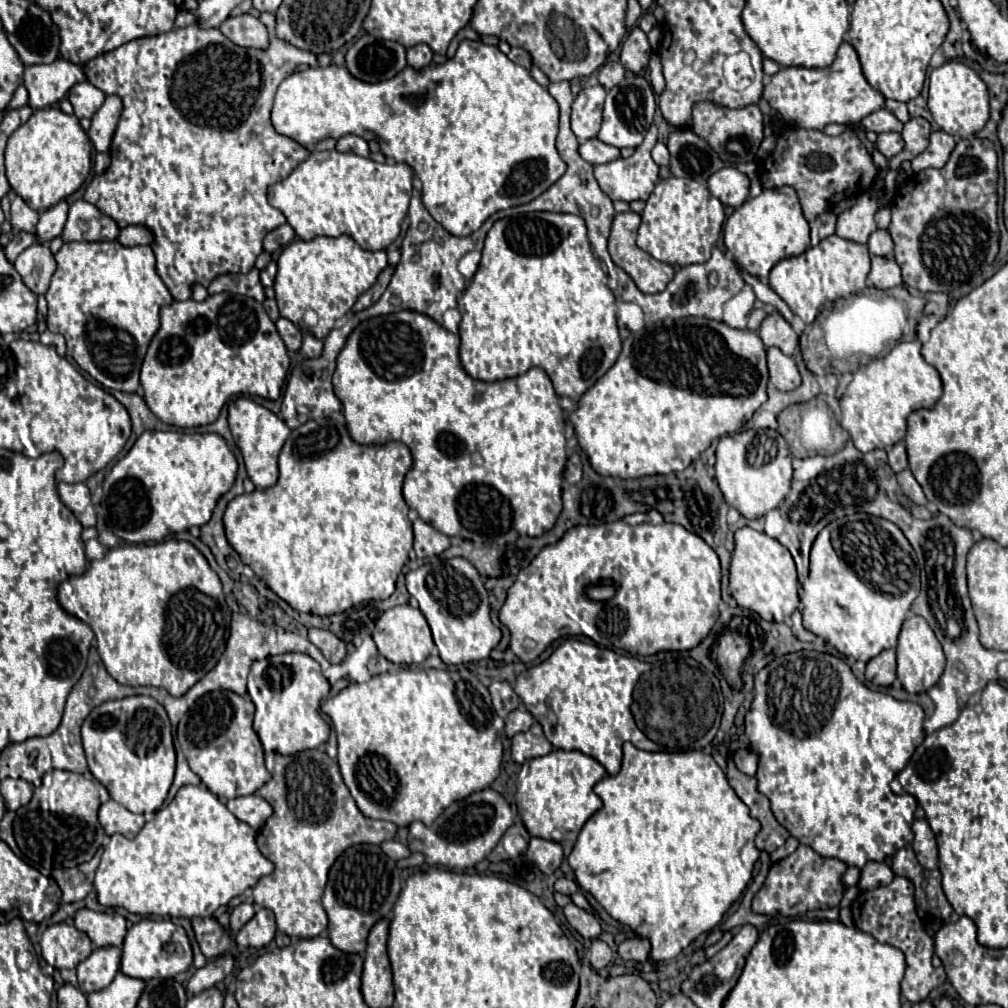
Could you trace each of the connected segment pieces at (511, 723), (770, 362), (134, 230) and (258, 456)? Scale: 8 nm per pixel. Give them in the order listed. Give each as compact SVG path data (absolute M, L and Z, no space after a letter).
M521 707L521 709L513 711L513 713L505 719L505 735L507 735L507 737L513 737L513 735L529 729L531 723L533 723L531 715Z
M767 347L767 367L769 367L769 381L781 389L791 391L801 385L801 375L797 371L797 365L791 357L783 355L777 347Z
M129 225L121 229L119 241L123 245L153 245L153 233L143 225Z
M247 397L233 399L229 403L227 411L229 411L229 429L233 433L237 447L241 449L249 479L255 483L255 487L261 487L261 489L273 487L279 477L277 457L279 457L281 447L287 441L291 429L275 413L271 413L269 409L265 409L263 405L257 405L253 399L247 399Z

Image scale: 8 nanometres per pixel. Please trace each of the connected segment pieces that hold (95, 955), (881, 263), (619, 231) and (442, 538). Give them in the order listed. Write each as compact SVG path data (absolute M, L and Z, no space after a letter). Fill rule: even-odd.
M101 947L95 949L85 961L77 965L79 987L85 993L105 989L119 971L121 947Z
M871 257L871 271L867 279L877 289L891 289L903 283L899 265L895 263L895 259L887 257Z
M625 211L625 213L615 213L613 217L613 225L611 225L611 235L609 235L609 255L613 259L615 265L619 265L625 273L631 275L631 279L635 281L635 285L643 291L643 293L659 293L667 287L667 283L673 279L675 271L671 265L661 263L657 259L653 259L649 253L645 253L643 249L637 247L635 237L637 237L637 225L641 223L641 217L633 211Z
M415 519L413 521L413 549L417 553L419 559L425 557L433 557L443 553L449 547L449 537L439 533L437 529L433 529L429 523Z

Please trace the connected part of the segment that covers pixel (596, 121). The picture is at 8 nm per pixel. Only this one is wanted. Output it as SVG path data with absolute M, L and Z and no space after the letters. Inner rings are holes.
M601 85L583 87L571 105L571 131L581 141L587 141L597 135L601 127L605 89Z

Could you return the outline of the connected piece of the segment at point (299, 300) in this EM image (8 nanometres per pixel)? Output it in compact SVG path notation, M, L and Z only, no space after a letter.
M349 235L341 237L315 237L311 241L293 239L277 259L277 277L273 283L275 299L281 317L303 325L303 313L313 309L319 323L309 329L317 339L325 339L325 333L333 329L335 321L345 317L357 297L365 293L387 267L385 251L365 251Z

